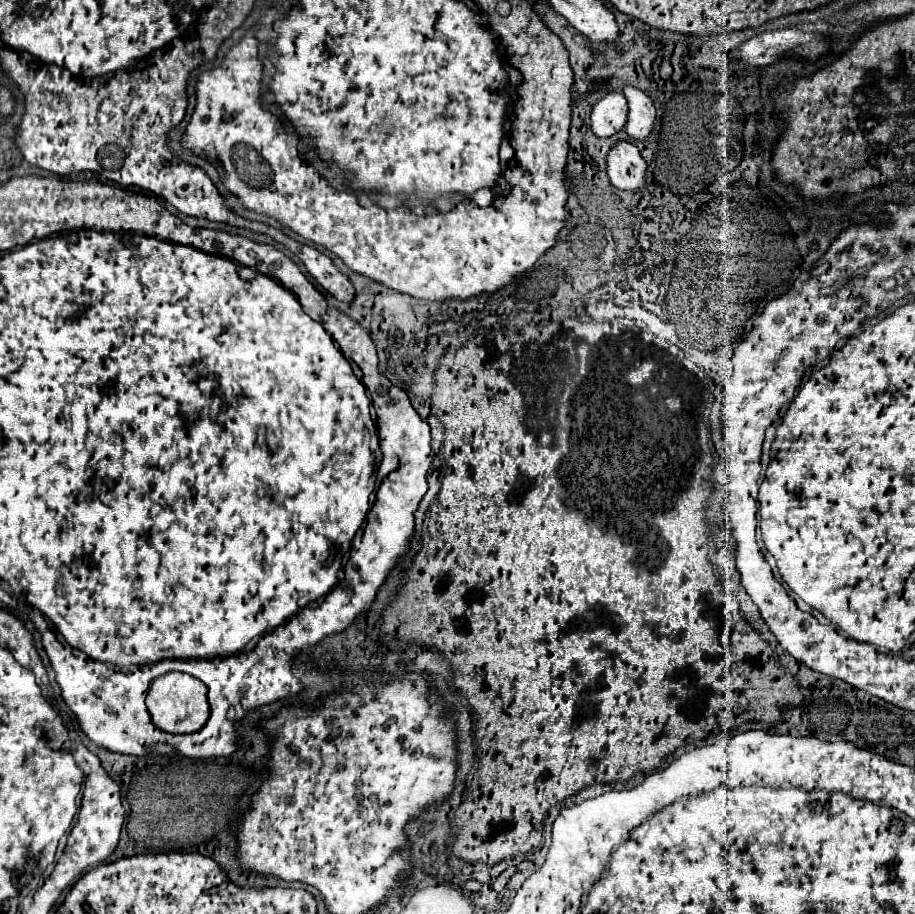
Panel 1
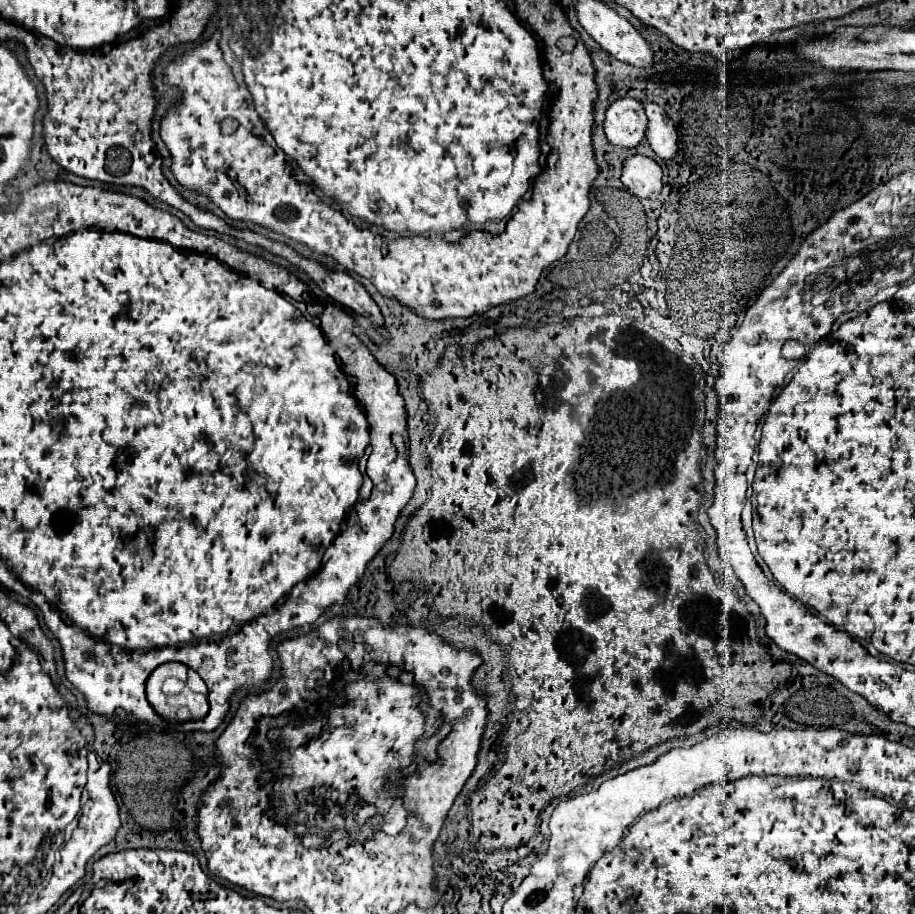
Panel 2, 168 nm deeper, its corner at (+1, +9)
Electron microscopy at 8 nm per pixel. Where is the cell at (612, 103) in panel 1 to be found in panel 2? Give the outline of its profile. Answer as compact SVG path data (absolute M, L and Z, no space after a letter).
M625 97L609 105L605 113L605 135L611 145L619 149L635 149L647 143L645 133L647 115L643 103Z

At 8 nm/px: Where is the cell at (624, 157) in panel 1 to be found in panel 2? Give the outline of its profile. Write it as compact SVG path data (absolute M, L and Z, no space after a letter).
M633 155L623 165L621 181L635 197L653 199L663 189L661 177L663 177L663 171L653 159L645 155Z

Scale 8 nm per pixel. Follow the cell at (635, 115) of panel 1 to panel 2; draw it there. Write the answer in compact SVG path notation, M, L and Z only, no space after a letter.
M645 103L645 113L649 117L649 127L647 127L647 141L651 149L661 157L663 161L673 161L679 145L677 145L677 127L675 123L667 117L667 113L655 105L655 103Z

